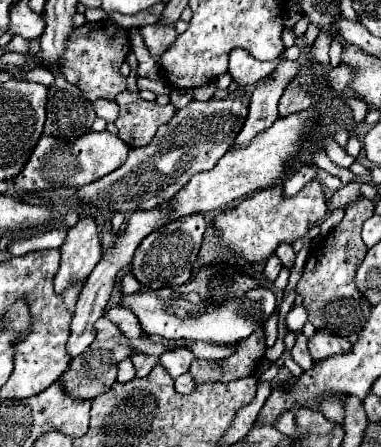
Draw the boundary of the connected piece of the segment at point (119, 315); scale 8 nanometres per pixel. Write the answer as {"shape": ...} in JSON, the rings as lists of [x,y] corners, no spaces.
{"shape":[[[114,306],[106,312],[106,318],[114,322],[120,331],[128,338],[136,339],[143,334],[138,318],[126,310],[126,306]]]}

